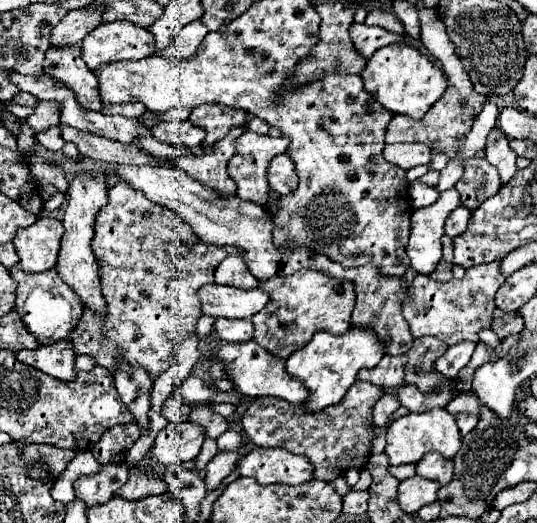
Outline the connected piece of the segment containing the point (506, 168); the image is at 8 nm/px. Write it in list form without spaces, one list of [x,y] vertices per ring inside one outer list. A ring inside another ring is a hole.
[[[494,128],[488,134],[488,142],[486,142],[486,160],[498,168],[500,172],[500,182],[508,184],[510,178],[516,174],[516,154],[512,154],[512,148],[508,146],[508,138]]]

